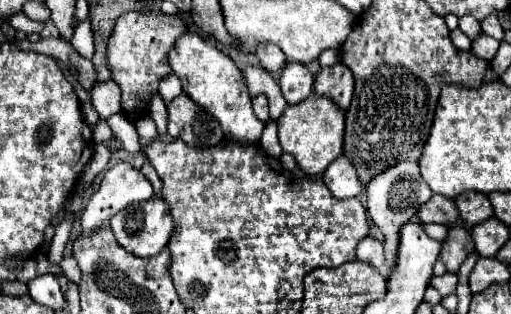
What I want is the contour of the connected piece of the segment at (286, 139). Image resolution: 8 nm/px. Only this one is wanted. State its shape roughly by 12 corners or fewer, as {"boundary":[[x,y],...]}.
{"boundary":[[313,94],[277,120],[281,148],[315,176],[341,154],[345,112]]}

